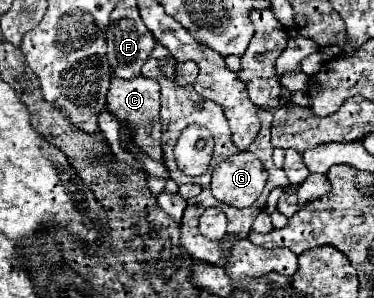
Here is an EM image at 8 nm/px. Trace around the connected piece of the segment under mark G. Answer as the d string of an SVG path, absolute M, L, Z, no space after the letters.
M239 152L215 166L211 192L223 204L247 208L263 192L267 178L267 170L255 154Z

